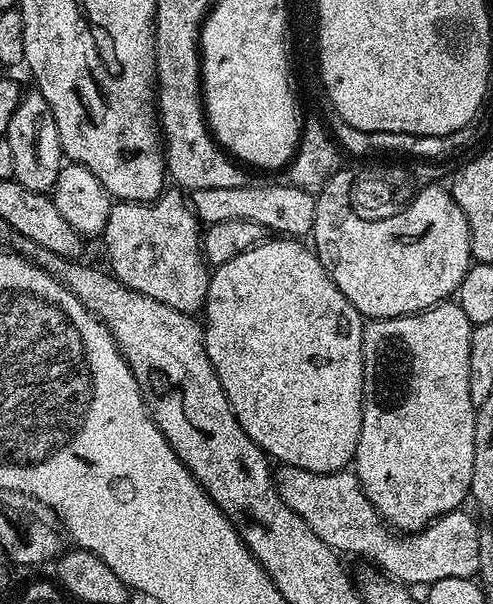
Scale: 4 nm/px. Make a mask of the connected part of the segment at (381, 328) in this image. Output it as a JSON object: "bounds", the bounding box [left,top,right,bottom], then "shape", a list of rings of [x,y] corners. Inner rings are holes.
{"bounds":[353,302,477,533],"shape":[[[444,302],[427,308],[424,312],[414,312],[412,316],[398,316],[388,320],[371,320],[363,330],[363,421],[361,438],[353,461],[353,471],[359,477],[363,493],[373,502],[379,515],[400,533],[419,532],[428,524],[435,523],[445,514],[456,511],[464,499],[468,499],[473,478],[473,434],[475,433],[475,413],[477,405],[469,398],[469,338],[472,325],[465,318],[458,302]]]}

